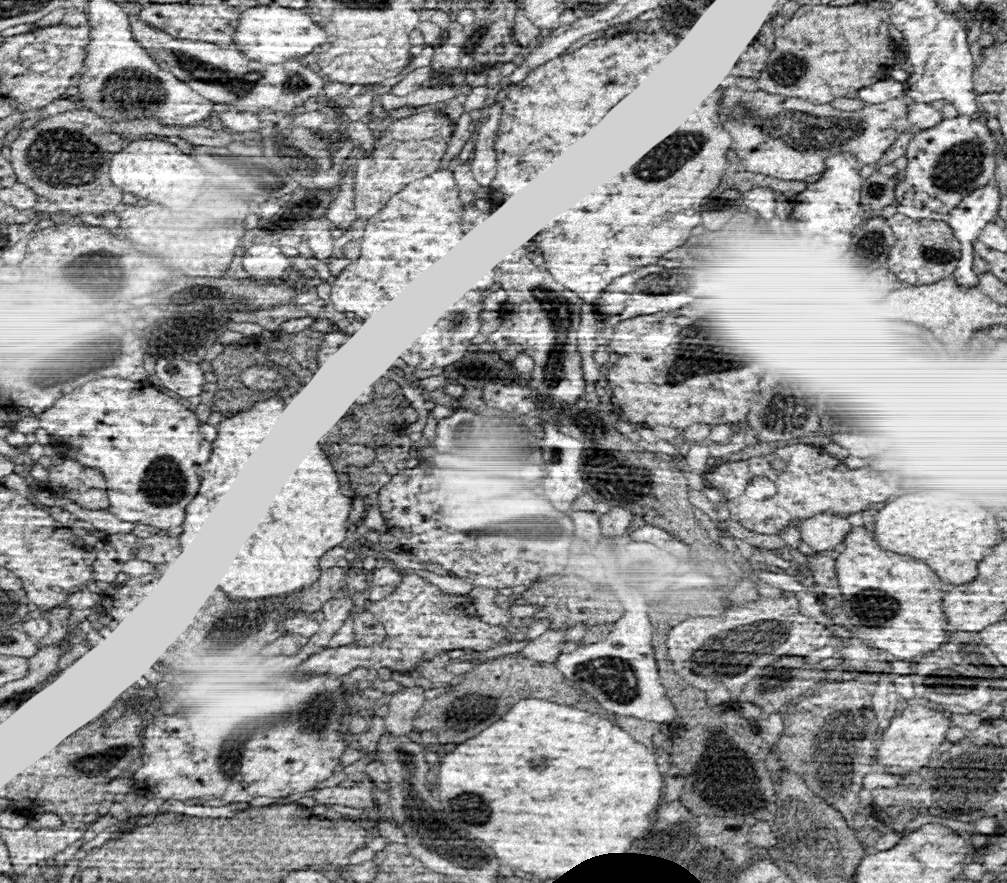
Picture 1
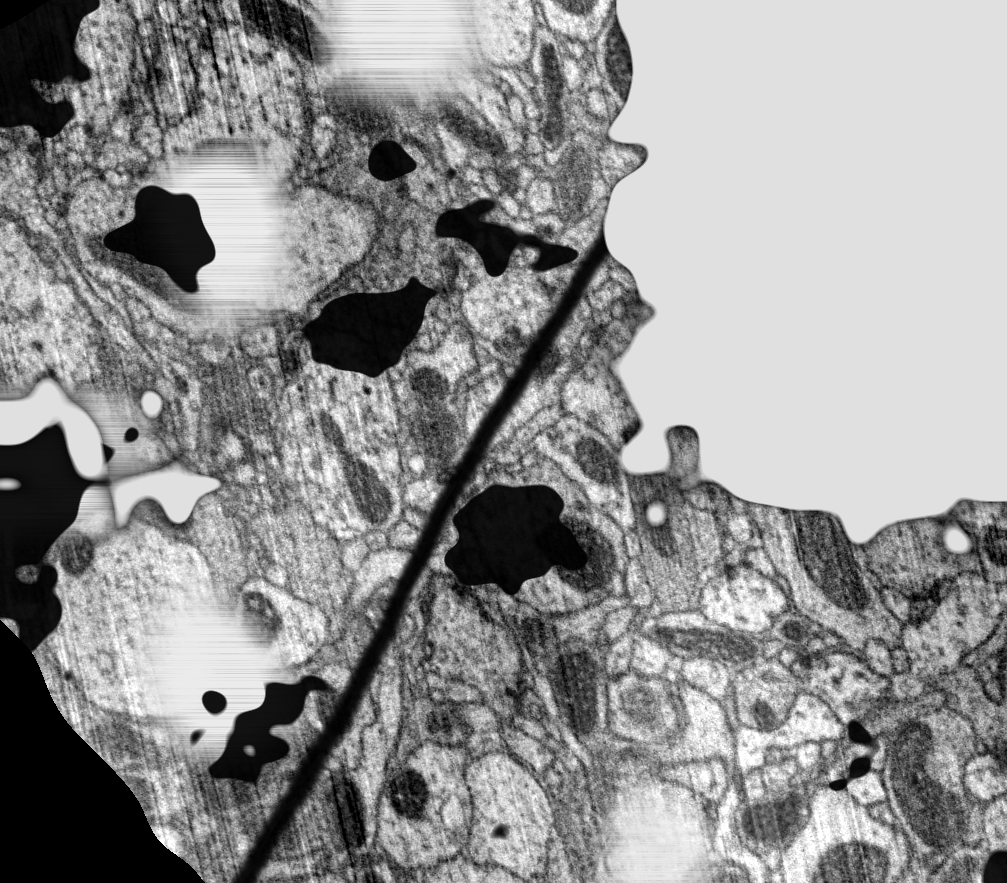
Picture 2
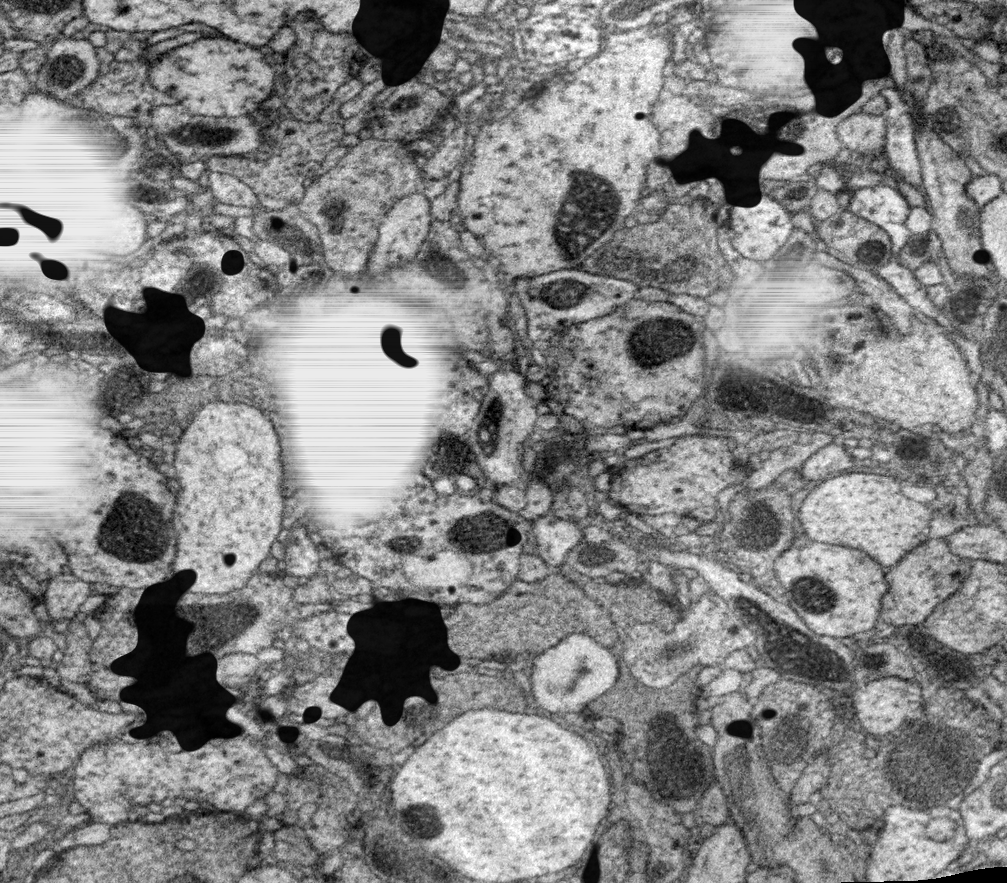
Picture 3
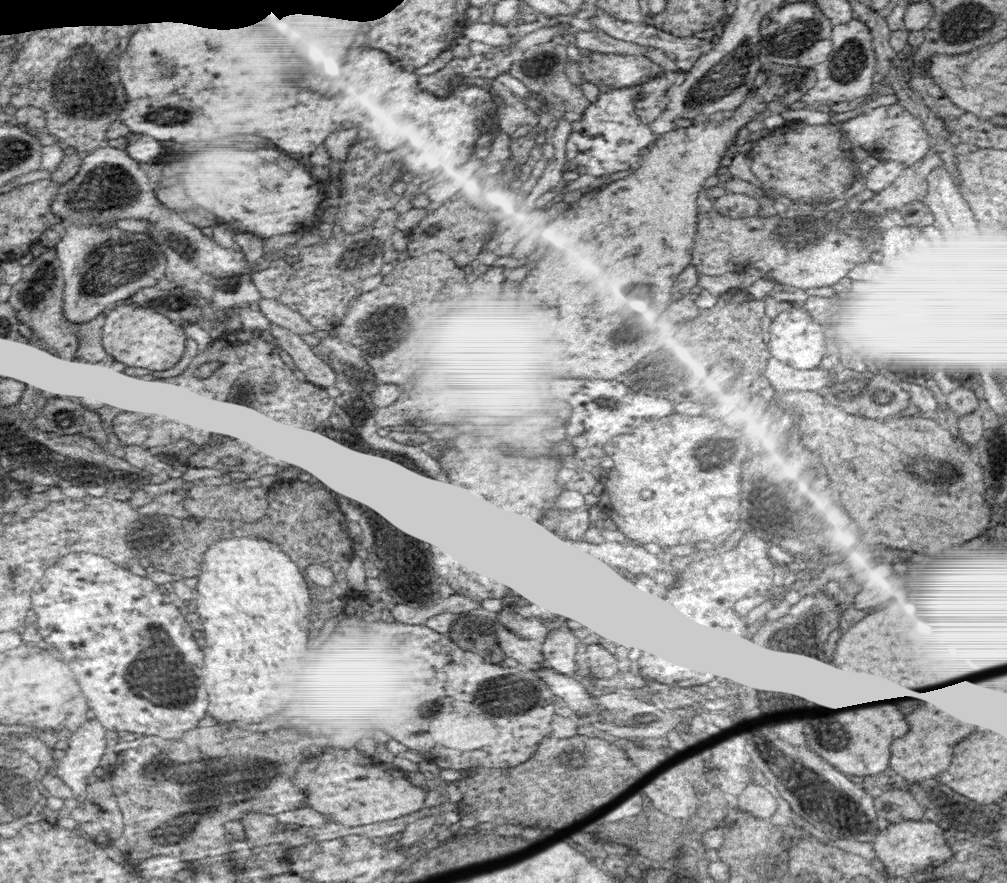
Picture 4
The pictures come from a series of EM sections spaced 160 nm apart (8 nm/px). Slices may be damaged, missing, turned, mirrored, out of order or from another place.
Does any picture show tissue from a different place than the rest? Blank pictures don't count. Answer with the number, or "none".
none

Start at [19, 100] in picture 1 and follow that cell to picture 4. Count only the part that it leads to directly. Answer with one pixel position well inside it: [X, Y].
[4, 227]

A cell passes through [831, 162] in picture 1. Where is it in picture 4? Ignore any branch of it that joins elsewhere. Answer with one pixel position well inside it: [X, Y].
[795, 339]

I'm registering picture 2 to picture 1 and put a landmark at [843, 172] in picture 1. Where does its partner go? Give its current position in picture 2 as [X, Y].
[792, 594]

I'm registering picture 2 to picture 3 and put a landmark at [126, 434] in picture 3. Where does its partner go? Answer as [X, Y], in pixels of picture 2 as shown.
[316, 123]

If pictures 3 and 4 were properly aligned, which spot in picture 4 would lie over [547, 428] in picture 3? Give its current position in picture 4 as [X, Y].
[592, 546]

